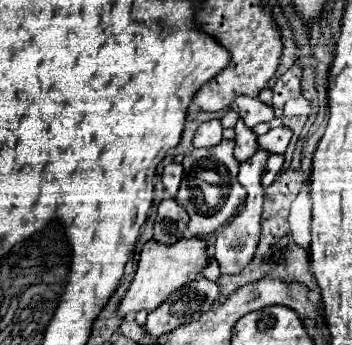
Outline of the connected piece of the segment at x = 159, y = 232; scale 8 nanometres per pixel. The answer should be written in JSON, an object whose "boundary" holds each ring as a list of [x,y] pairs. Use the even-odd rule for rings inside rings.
{"boundary":[[[164,199],[154,223],[154,239],[172,245],[188,235],[188,213],[174,199]]]}

